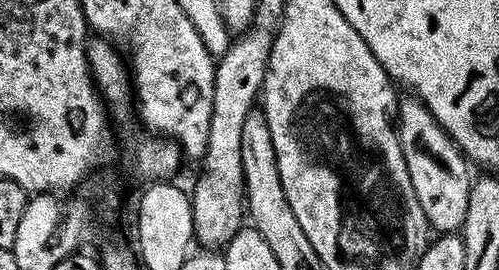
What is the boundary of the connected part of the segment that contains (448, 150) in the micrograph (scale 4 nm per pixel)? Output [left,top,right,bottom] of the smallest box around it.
[398,97,474,232]

